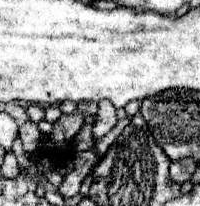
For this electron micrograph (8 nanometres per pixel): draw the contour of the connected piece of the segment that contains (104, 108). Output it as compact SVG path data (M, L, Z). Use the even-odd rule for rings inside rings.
M102 101L98 103L98 113L94 117L94 127L92 127L92 135L94 141L98 141L100 137L104 137L114 125L116 125L116 109L114 105L110 105L110 101Z

